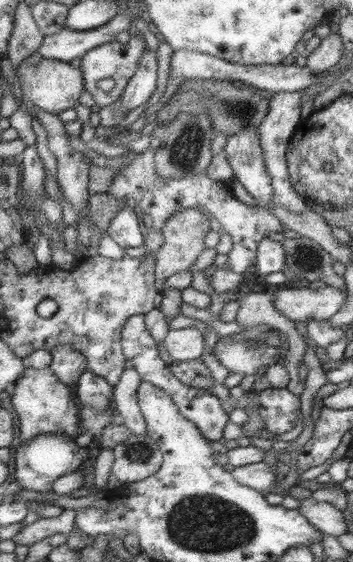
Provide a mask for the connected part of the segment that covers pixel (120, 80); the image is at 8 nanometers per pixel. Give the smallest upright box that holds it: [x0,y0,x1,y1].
[79,33,145,107]

